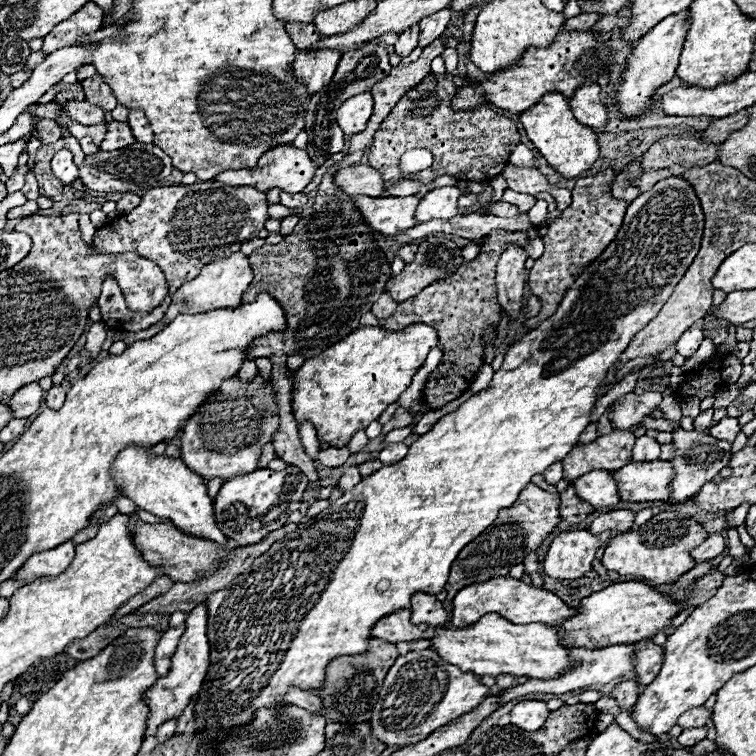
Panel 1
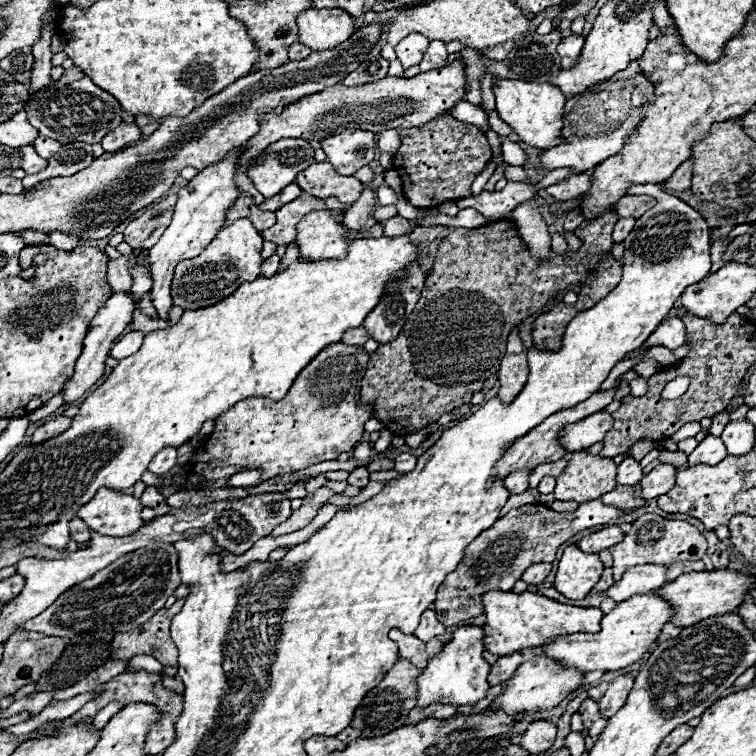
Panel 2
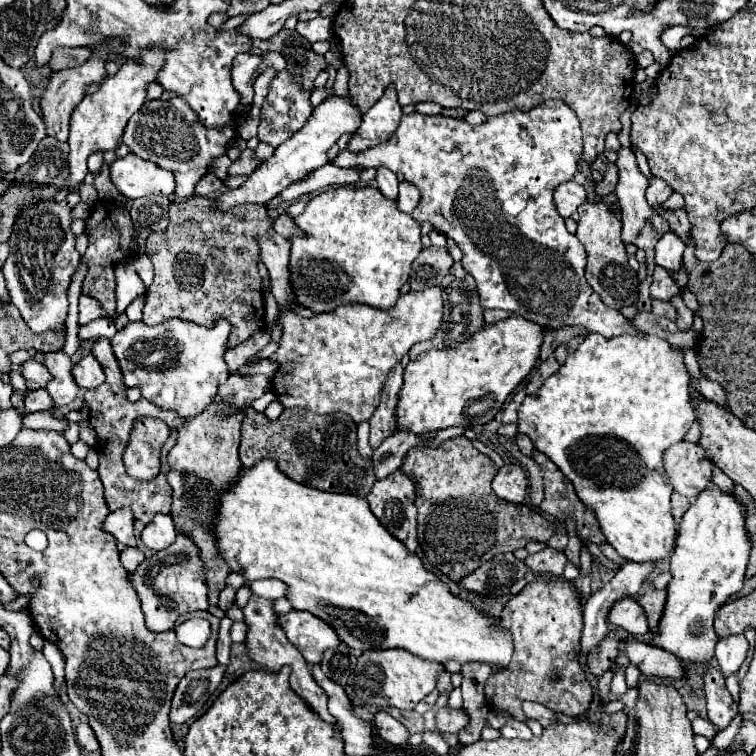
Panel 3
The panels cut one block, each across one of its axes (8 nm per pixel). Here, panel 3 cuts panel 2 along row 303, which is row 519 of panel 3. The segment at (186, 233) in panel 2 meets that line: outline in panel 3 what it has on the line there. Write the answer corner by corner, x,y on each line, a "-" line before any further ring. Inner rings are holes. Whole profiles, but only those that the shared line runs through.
156,514
156,518
144,528
142,542
152,550
164,550
176,540
176,528
170,514

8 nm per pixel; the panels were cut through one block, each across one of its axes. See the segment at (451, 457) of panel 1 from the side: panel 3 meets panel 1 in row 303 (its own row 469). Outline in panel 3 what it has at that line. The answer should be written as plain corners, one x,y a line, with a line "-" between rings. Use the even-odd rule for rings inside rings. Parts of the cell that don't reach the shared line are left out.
588,334
586,340
576,348
576,352
566,358
564,366
560,366
556,376
552,374
536,394
526,396
524,404
518,410
518,432
528,434
532,438
534,446
540,452
544,452
564,472
566,478
572,480
578,498
588,508
592,508
596,512
606,540
616,548
616,552
622,558
626,558
630,562
654,562
656,564
674,552
674,540
676,540
676,520
672,516
672,506
670,506
670,496
674,490
672,490
672,486
668,486
668,474
664,474
664,450
668,450
668,446
684,440
692,422
696,422
696,408
692,406
690,400
692,400
692,396
690,396
690,374
688,374
688,368
684,364
684,352
680,348
674,348
668,340
652,336
652,334
638,334
638,336
620,334
616,338
604,338
600,334

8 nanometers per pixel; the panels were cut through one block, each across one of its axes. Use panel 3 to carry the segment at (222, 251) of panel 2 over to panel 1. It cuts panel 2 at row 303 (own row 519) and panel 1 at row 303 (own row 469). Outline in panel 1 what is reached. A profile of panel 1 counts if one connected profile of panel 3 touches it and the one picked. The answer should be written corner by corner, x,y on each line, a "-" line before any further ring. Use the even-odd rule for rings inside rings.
236,252
228,258
222,258
218,262
212,262
208,266
204,266
202,272
194,280
184,282
176,290
162,320
172,322
178,314
184,314
184,312
200,314
200,312
208,312
208,310
216,310
216,308
236,308
242,304
242,294
250,282
252,282
252,270
250,270
246,256
242,256
240,252

